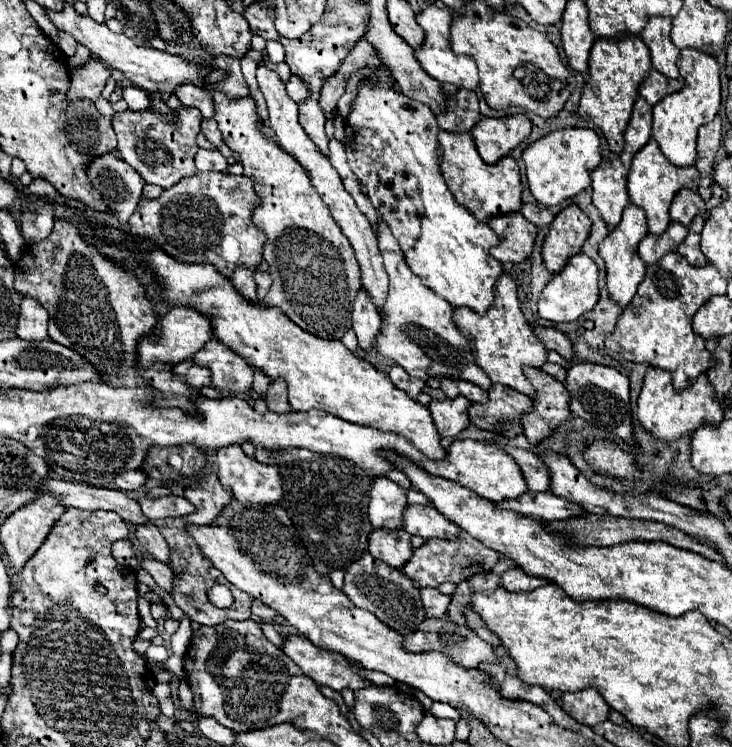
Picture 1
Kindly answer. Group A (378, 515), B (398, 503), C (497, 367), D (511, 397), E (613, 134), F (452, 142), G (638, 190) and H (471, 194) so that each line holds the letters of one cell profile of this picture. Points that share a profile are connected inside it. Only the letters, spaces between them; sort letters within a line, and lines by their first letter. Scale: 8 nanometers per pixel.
A B
C
D
E
F H
G

